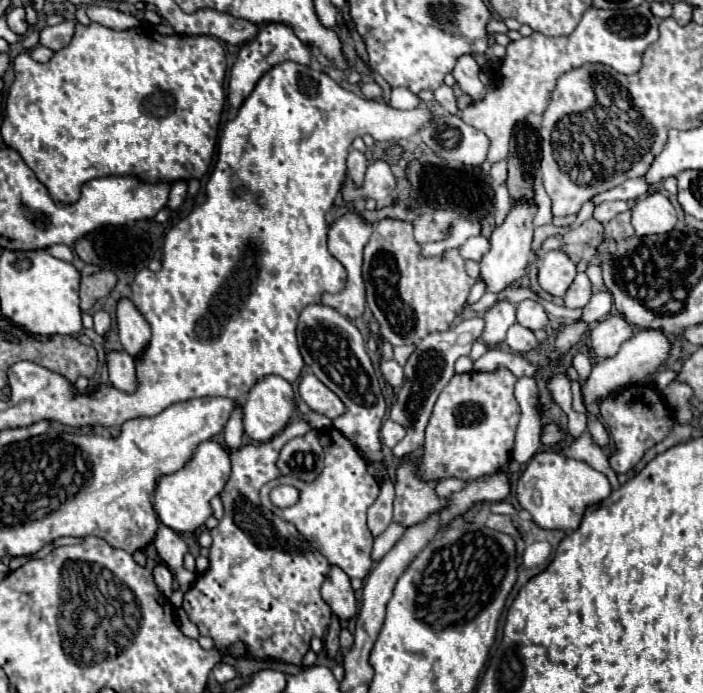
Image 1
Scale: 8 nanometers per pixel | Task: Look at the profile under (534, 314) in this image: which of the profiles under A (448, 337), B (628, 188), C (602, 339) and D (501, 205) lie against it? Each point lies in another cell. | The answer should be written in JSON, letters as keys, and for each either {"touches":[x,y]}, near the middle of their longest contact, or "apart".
{"A":"apart","B":"apart","C":"apart","D":"apart"}

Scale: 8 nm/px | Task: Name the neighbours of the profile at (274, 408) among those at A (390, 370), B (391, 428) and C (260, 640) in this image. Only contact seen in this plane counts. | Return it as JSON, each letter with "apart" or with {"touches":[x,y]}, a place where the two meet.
{"A":"apart","B":"apart","C":{"touches":[273,436]}}

